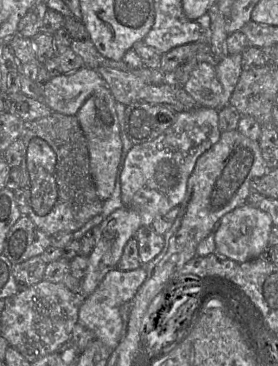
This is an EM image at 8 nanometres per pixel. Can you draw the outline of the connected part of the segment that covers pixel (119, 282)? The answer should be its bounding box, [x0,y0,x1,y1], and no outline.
[77,265,147,350]

